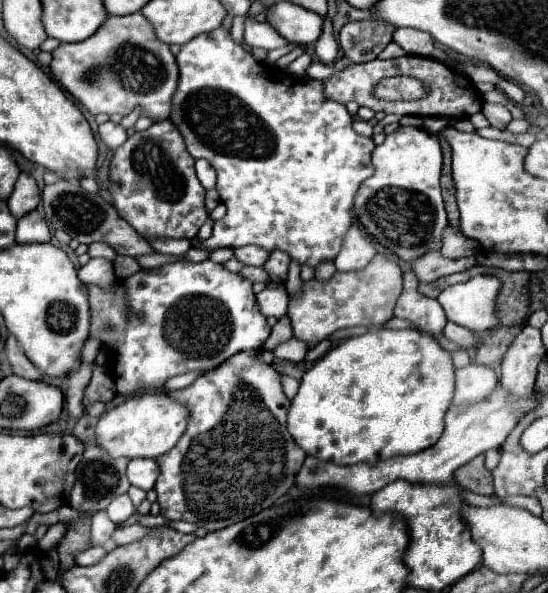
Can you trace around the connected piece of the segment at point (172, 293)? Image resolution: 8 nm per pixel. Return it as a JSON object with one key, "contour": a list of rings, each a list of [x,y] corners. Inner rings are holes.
{"contour":[[[212,260],[198,264],[174,262],[154,270],[142,270],[120,282],[118,290],[108,294],[98,286],[88,286],[90,294],[90,336],[96,336],[102,344],[110,346],[112,352],[112,376],[120,394],[132,394],[140,388],[162,388],[166,380],[192,370],[212,370],[224,360],[232,358],[244,350],[260,350],[272,328],[262,316],[256,296],[252,292],[252,282],[240,278],[238,274],[222,268]],[[130,304],[130,318],[126,318],[124,306]]]}

